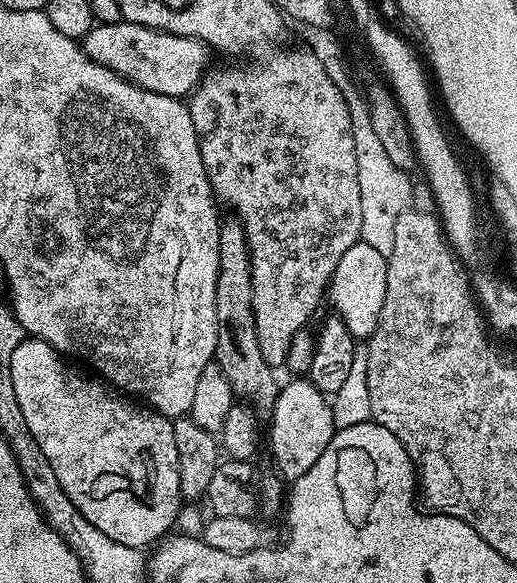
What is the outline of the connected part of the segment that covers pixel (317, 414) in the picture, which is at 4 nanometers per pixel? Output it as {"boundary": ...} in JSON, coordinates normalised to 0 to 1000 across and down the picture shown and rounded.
{"boundary":[[[567,648],[553,666],[549,660],[538,671],[524,719],[520,775],[536,801],[530,803],[532,810],[545,825],[565,827],[594,813],[594,806],[617,792],[617,779],[625,779],[625,772],[632,772],[632,758],[640,758],[648,732],[638,681],[611,666],[596,648]]]}

